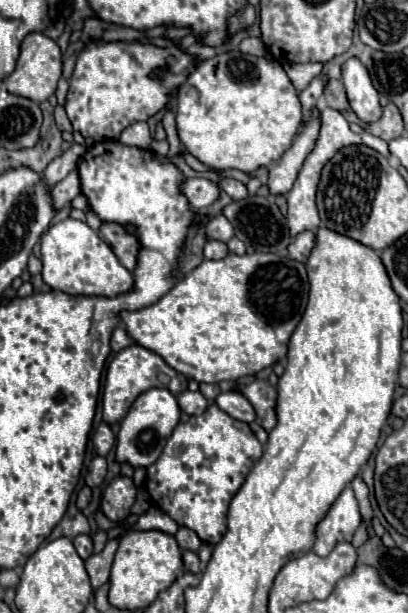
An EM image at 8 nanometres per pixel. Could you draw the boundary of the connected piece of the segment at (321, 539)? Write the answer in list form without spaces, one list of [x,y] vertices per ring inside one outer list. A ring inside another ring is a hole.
[[[346,487],[340,497],[330,507],[328,515],[316,527],[314,553],[326,557],[338,543],[348,543],[354,537],[354,531],[360,527],[358,501],[350,487]]]

